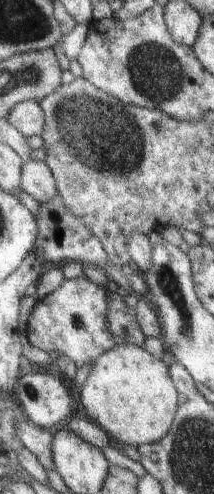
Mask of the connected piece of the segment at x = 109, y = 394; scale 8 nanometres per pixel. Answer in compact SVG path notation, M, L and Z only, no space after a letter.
M119 344L93 363L93 370L81 389L81 402L89 417L113 437L117 446L128 444L139 449L146 444L162 441L171 432L178 416L181 397L169 365L154 357L143 346Z

